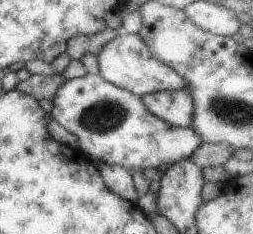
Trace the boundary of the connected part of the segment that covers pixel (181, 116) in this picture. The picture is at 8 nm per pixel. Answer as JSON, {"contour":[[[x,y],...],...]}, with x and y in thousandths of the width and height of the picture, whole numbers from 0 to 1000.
{"contour":[[[632,389],[561,415],[573,462],[684,543],[755,543],[767,444],[751,389]]]}

